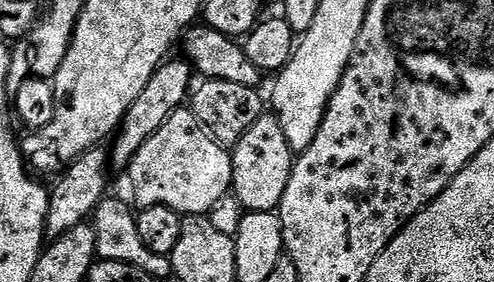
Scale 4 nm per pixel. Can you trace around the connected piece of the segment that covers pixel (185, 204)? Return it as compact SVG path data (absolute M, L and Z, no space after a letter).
M191 109L172 113L137 152L130 167L132 190L141 207L169 206L181 216L207 215L232 189L232 156L209 134Z

